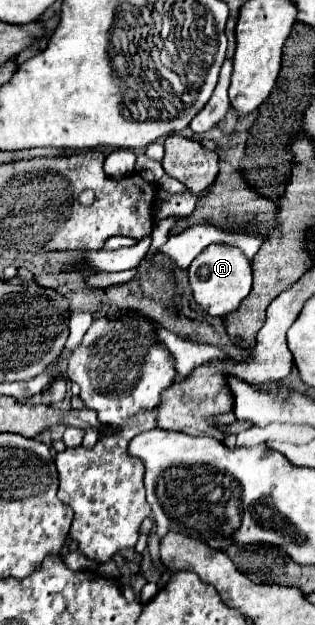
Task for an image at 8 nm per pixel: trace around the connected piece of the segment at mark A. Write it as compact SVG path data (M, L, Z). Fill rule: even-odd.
M214 243L202 251L188 269L188 279L194 291L196 303L214 317L224 317L242 303L242 299L252 289L252 263L238 249L224 243Z

